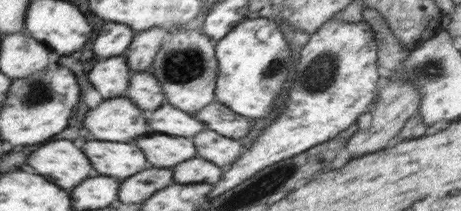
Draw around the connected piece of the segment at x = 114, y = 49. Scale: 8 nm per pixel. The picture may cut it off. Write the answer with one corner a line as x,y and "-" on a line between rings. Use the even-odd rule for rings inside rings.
108,22
108,24
105,24
105,30
101,30
96,41
93,42
93,52
96,55
99,54
99,58
123,55
132,43
133,36
130,26

